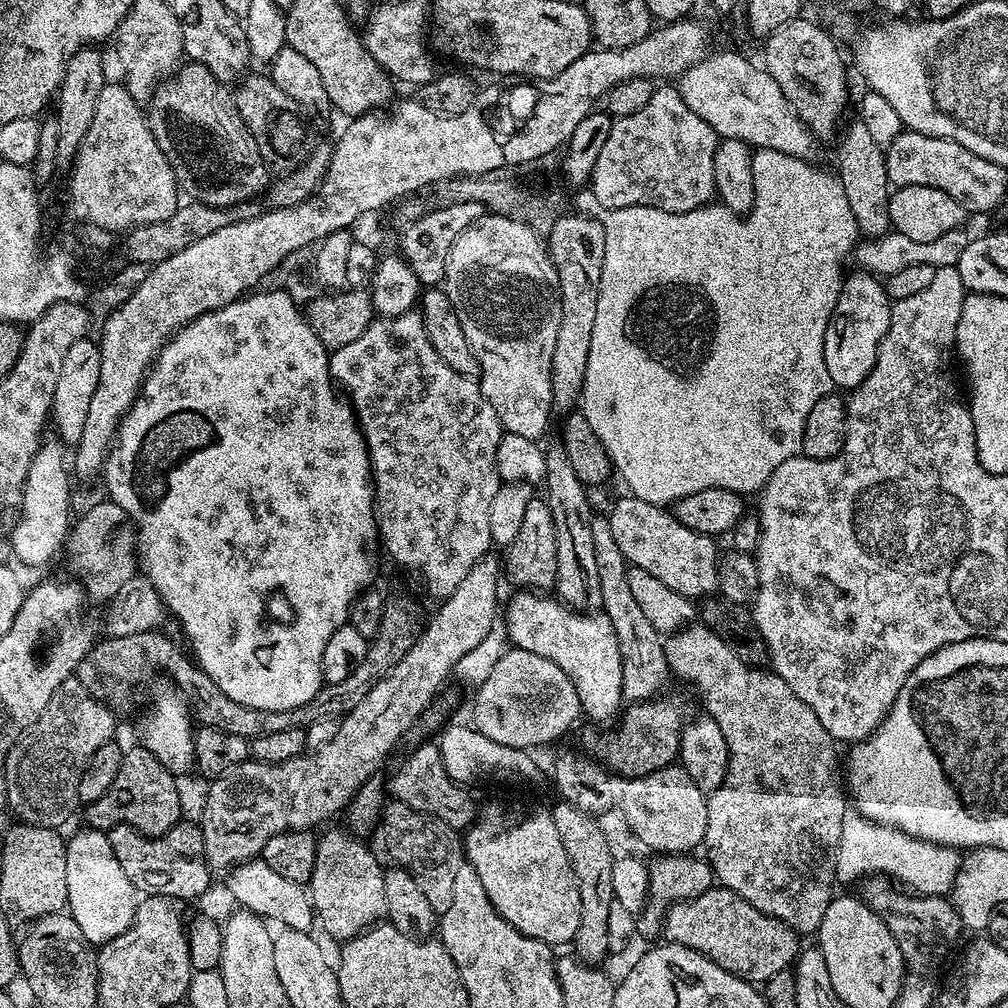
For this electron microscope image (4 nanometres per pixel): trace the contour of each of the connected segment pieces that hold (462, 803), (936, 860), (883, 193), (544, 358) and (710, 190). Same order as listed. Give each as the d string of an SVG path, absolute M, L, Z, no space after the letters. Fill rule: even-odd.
M439 743L420 744L400 764L400 769L390 780L390 792L397 801L402 804L409 804L414 810L425 812L431 816L437 816L445 820L451 828L464 830L475 821L478 815L478 804L472 801L472 796L467 787L463 784L455 784L446 774L442 766Z
M850 810L842 818L842 842L838 842L836 878L842 885L851 880L860 882L877 874L884 878L893 876L917 896L947 897L955 886L961 859L961 853L946 844L919 840L897 828L875 824L861 812Z
M859 122L850 124L843 129L844 137L842 132L839 137L840 149L836 152L836 164L840 167L840 185L842 190L846 190L846 202L850 202L850 210L854 210L857 229L868 238L885 236L887 232L893 231L888 205L890 185L886 170L886 152L878 146L878 142L874 142L866 126Z
M485 214L456 236L448 251L442 284L480 363L478 383L482 394L499 414L503 431L543 441L544 431L554 417L552 363L558 326L562 326L562 294L545 241L529 225L506 216Z
M657 87L648 105L637 113L613 119L610 136L603 143L590 179L592 196L604 210L646 206L667 212L689 212L702 208L713 199L716 190L714 154L717 143L716 132L694 110L686 106L679 87Z

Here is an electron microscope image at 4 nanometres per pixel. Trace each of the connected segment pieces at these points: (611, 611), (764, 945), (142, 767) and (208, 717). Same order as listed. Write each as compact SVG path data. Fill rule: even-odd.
M593 519L592 533L594 558L598 558L598 586L602 586L602 611L614 626L622 654L622 690L625 701L651 700L652 697L661 695L660 687L670 680L664 640L661 633L656 632L654 626L650 626L650 621L646 619L646 614L642 614L642 609L638 607L638 602L630 591L630 565L622 550L618 550L618 542L614 542L614 533L610 530L607 519Z
M714 886L698 894L698 898L683 900L681 904L669 908L668 917L662 925L662 936L665 941L698 950L704 956L709 956L718 966L749 982L763 982L774 978L774 974L789 971L802 951L802 940L795 929L786 922L755 909L750 902L723 886Z
M129 747L125 751L122 766L118 770L118 778L114 778L114 786L110 786L110 790L106 790L106 794L102 794L102 798L87 805L87 827L107 830L119 824L130 824L144 833L145 836L161 836L163 832L170 830L175 824L181 823L180 788L176 785L177 777L169 772L166 766L162 766L162 762L158 762L158 758L148 748L135 747L132 749Z
M400 586L396 590L392 590L385 600L383 608L383 616L379 622L379 630L375 637L371 639L367 650L366 658L362 663L350 672L349 678L344 678L341 682L321 685L317 695L303 706L296 706L291 710L256 710L253 707L242 706L241 703L235 702L228 694L222 692L221 687L203 670L200 666L187 654L180 650L179 646L168 636L162 634L160 630L143 631L142 634L114 636L109 635L99 639L95 647L91 648L86 658L79 663L75 670L75 677L82 682L88 693L99 701L114 710L128 707L136 696L138 685L144 683L148 678L158 672L168 674L168 677L179 689L181 695L189 701L189 705L193 708L195 719L199 725L203 727L220 728L224 732L238 734L247 740L253 740L262 737L263 734L272 734L275 731L290 729L307 729L308 726L318 721L319 718L337 717L342 718L350 710L354 710L362 699L370 694L374 686L388 676L390 670L397 665L398 662L405 657L406 651L414 646L414 642L424 632L424 626L428 621L428 609L426 610L422 601L412 596L404 587Z

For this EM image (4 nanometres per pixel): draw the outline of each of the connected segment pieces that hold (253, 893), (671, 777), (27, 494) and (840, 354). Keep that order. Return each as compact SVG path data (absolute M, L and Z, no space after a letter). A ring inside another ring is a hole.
M263 858L236 865L227 876L228 892L240 903L237 905L241 909L255 912L268 922L277 920L284 928L293 928L299 932L313 931L314 909L309 889L298 882L290 882L290 878L282 878L282 874L270 870L270 866Z
M669 766L654 770L653 773L646 774L642 777L634 777L632 779L625 779L622 784L622 791L620 794L620 802L618 805L619 811L624 811L624 820L628 823L628 828L645 844L648 848L653 848L653 853L656 854L688 854L696 847L699 849L704 843L704 835L706 834L706 818L708 817L708 796L696 785L694 778L690 778L690 774L686 774L686 770L679 766Z
M45 439L40 445L40 449L34 454L30 462L30 470L26 474L23 493L18 501L18 507L24 511L24 517L16 524L16 529L11 529L10 537L12 542L12 555L16 560L20 559L22 563L29 564L32 568L40 568L43 564L48 564L56 555L61 555L65 547L70 531L70 516L68 520L68 507L72 500L68 497L68 476L70 480L70 464L64 460L65 445L59 439Z
M852 270L844 277L844 284L840 287L838 302L832 311L832 317L826 330L824 339L824 357L826 370L830 370L830 378L837 389L848 388L854 390L874 370L874 362L878 358L878 350L886 330L890 330L890 314L893 301L888 298L888 289L873 273L863 270Z

